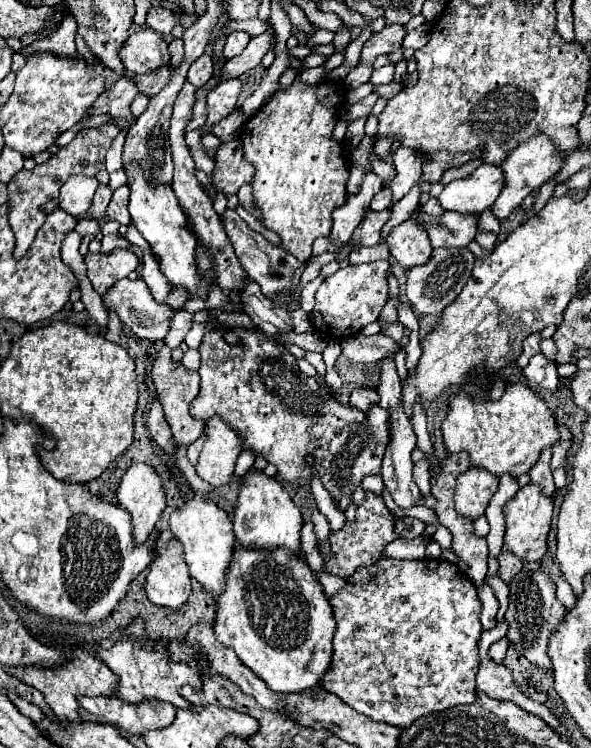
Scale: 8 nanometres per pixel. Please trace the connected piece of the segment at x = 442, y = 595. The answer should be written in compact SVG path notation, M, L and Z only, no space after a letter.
M382 557L372 567L360 567L360 571L356 571L356 575L350 575L346 579L346 585L332 595L330 605L334 609L334 619L338 625L336 625L334 639L332 639L332 643L334 643L332 663L330 663L328 673L322 677L322 687L326 691L338 695L344 703L348 703L358 713L364 713L366 717L370 717L374 721L382 721L382 723L404 729L422 715L430 715L434 711L444 711L444 709L456 707L456 705L468 705L468 703L476 701L476 671L478 671L478 641L480 641L480 633L482 633L482 625L480 625L482 603L476 595L476 585L464 573L460 573L458 567L452 565L450 561L442 561L442 559L406 561L406 559Z

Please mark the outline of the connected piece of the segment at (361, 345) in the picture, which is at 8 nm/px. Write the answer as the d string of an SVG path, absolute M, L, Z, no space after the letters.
M354 335L342 341L342 353L352 363L378 363L390 355L396 355L400 351L398 343L388 335Z

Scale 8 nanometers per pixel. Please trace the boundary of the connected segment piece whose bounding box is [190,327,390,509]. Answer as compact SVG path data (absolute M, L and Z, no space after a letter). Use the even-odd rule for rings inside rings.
M234 327L232 331L240 339L240 343L236 345L226 343L220 331L208 331L202 337L202 343L198 347L200 393L190 407L192 417L208 421L212 415L220 415L230 427L234 427L244 437L244 447L252 449L256 455L262 455L268 463L274 463L278 467L278 475L288 483L310 485L312 475L318 473L324 487L338 501L340 509L346 509L352 499L352 489L360 485L362 477L380 473L382 457L390 435L388 411L384 411L382 407L372 407L366 417L362 411L352 409L350 405L340 405L338 399L330 395L326 383L318 383L314 377L302 375L296 357L290 355L284 347L280 347L276 341L268 339L264 331L244 327ZM306 455L314 457L312 467L304 463Z

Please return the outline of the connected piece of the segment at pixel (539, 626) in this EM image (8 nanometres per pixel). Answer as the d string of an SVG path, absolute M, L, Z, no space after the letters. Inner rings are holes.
M544 569L520 571L520 573L516 573L516 579L512 579L512 583L508 583L508 587L510 587L510 603L508 603L508 611L506 611L506 621L510 625L510 631L506 635L508 641L514 643L518 653L528 657L538 667L552 669L552 663L546 655L546 645L548 645L552 631L556 631L556 627L564 619L566 609L556 599L556 585L554 585L550 573Z

